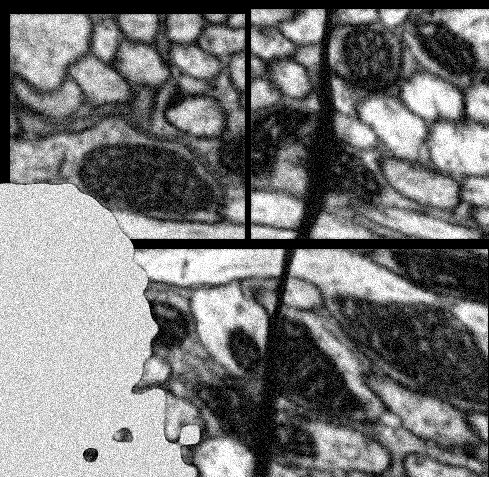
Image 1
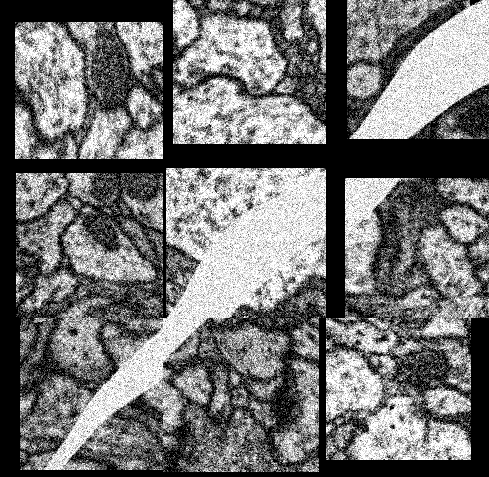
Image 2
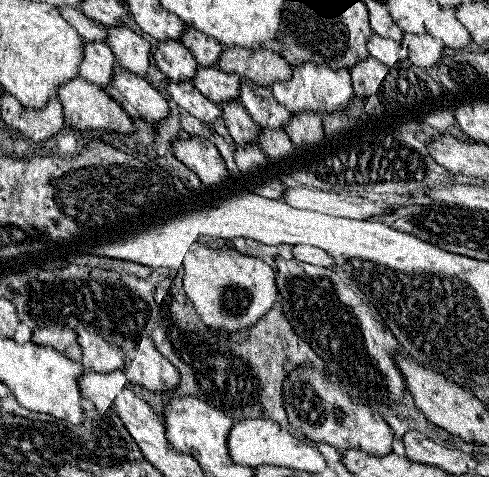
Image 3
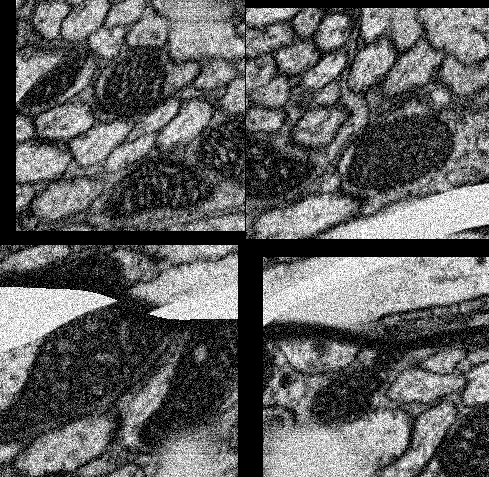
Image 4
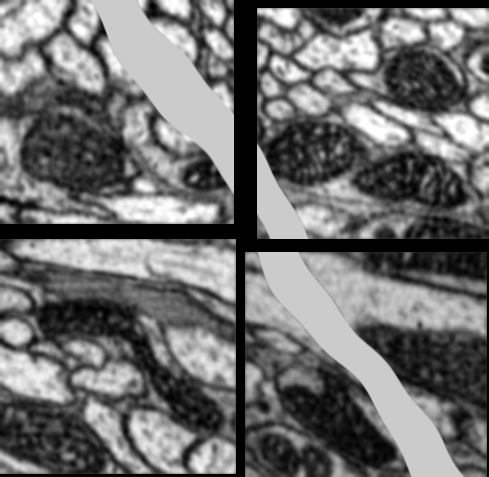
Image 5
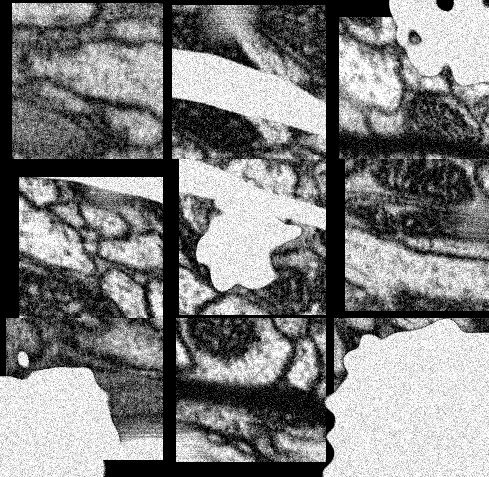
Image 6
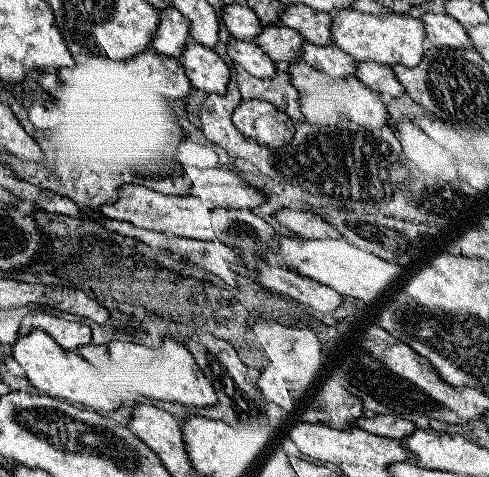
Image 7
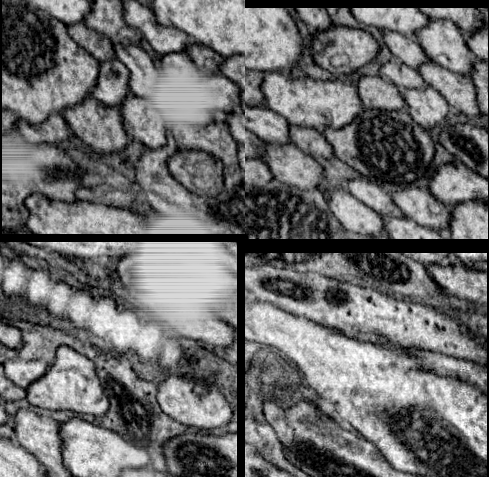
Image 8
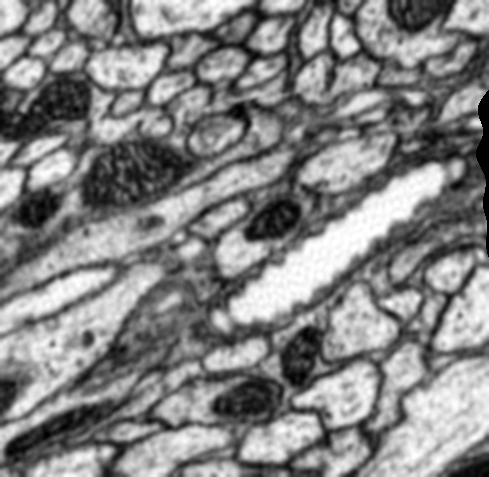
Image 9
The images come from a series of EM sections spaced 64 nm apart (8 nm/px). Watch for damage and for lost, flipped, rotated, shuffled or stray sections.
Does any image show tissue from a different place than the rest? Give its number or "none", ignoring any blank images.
2

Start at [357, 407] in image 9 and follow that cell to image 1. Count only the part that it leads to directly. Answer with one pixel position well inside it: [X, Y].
[238, 470]

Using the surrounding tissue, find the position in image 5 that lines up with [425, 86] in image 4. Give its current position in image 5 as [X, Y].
[52, 75]

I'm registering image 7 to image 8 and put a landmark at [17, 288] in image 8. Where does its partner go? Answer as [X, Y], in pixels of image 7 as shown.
[113, 268]

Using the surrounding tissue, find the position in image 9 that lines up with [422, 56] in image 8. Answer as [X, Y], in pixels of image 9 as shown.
[37, 19]

